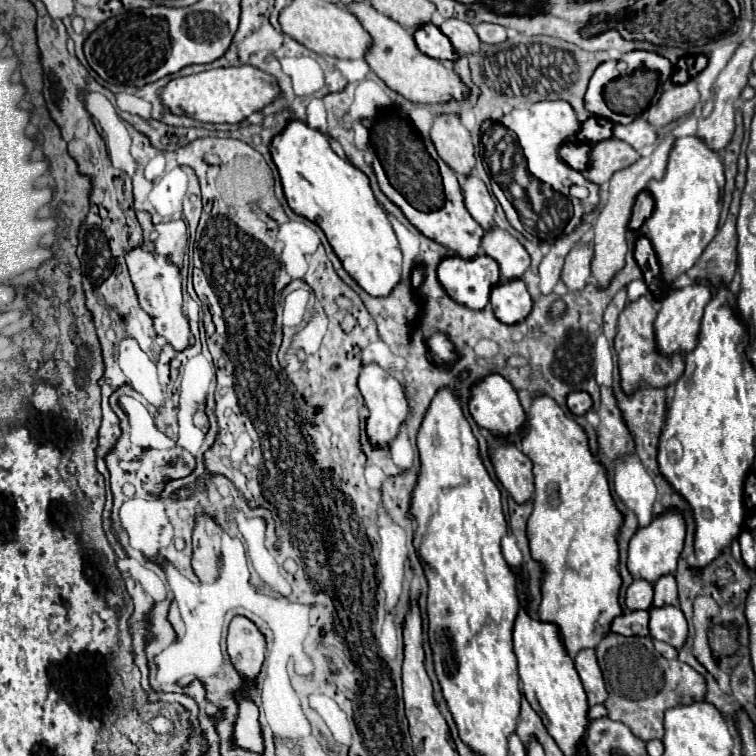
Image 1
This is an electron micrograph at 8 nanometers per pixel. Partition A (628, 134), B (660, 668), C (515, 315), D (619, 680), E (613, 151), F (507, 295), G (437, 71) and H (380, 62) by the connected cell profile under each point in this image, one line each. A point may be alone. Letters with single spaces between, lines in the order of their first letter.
A
B D
C F
E
G H

